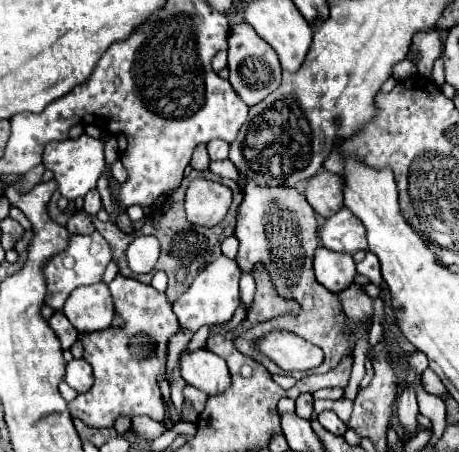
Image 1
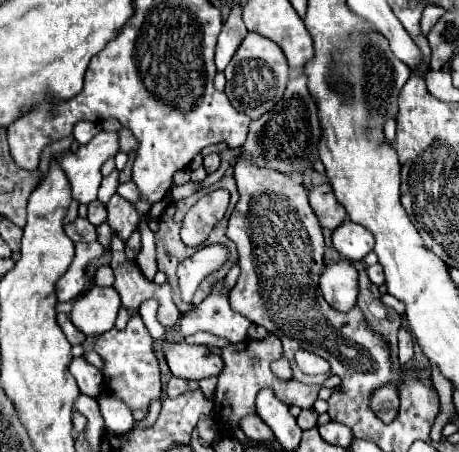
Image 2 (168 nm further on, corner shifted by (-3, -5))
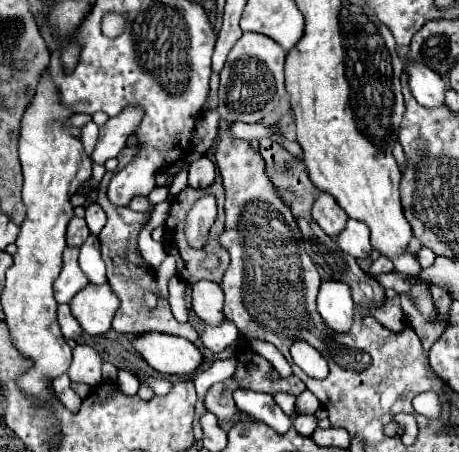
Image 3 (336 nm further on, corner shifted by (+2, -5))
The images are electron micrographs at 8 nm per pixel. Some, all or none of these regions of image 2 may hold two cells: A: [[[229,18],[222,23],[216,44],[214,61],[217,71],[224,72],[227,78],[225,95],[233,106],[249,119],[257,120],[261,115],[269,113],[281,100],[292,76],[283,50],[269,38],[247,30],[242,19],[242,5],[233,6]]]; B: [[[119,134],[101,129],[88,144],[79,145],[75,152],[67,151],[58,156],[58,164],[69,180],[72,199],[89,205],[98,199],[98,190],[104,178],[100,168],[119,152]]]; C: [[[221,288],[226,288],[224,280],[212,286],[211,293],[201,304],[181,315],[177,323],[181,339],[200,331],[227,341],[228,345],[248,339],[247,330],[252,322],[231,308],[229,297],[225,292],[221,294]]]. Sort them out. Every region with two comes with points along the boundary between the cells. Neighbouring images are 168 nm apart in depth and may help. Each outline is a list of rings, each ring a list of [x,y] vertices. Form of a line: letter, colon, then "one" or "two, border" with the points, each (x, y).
A: two, border (248, 32), (234, 51), (224, 71)
B: one
C: one

